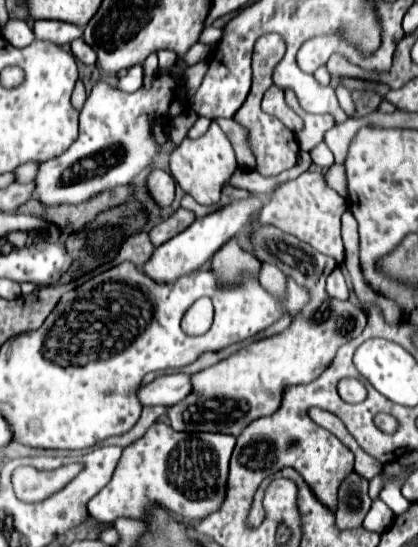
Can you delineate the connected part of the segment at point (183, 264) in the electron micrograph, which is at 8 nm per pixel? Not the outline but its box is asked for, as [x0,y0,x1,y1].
[140,196,262,282]

